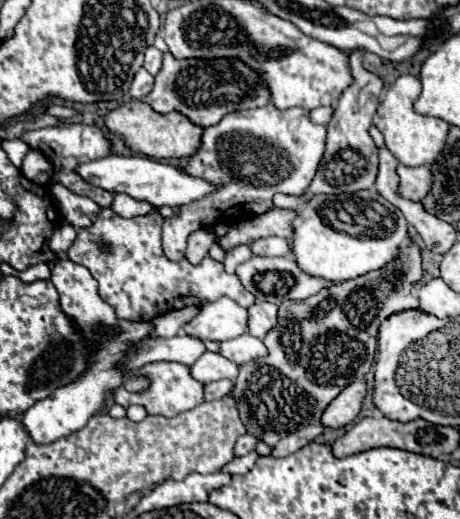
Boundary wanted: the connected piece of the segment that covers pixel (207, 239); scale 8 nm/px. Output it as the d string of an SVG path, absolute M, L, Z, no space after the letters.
M201 227L201 229L193 231L189 235L189 239L187 239L187 253L185 253L185 257L191 263L199 263L207 255L209 247L213 245L213 241L215 241L215 235L213 235L211 227Z

